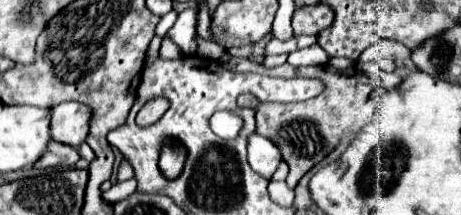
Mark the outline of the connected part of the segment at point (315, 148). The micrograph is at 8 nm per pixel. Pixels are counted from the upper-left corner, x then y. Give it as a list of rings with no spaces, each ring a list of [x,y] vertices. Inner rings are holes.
[[[357,61],[351,68],[344,70],[335,70],[333,66],[325,64],[323,76],[317,76],[325,82],[325,90],[311,100],[297,104],[275,104],[275,102],[261,104],[253,96],[243,96],[237,100],[239,106],[253,106],[257,110],[257,134],[273,140],[273,144],[281,150],[283,160],[289,164],[289,176],[287,176],[289,188],[295,188],[297,182],[341,141],[351,144],[359,134],[359,130],[373,120],[373,116],[377,114],[376,107],[366,107],[366,115],[358,112],[359,108],[369,100],[371,92],[369,77],[376,80],[376,73],[363,74]]]

